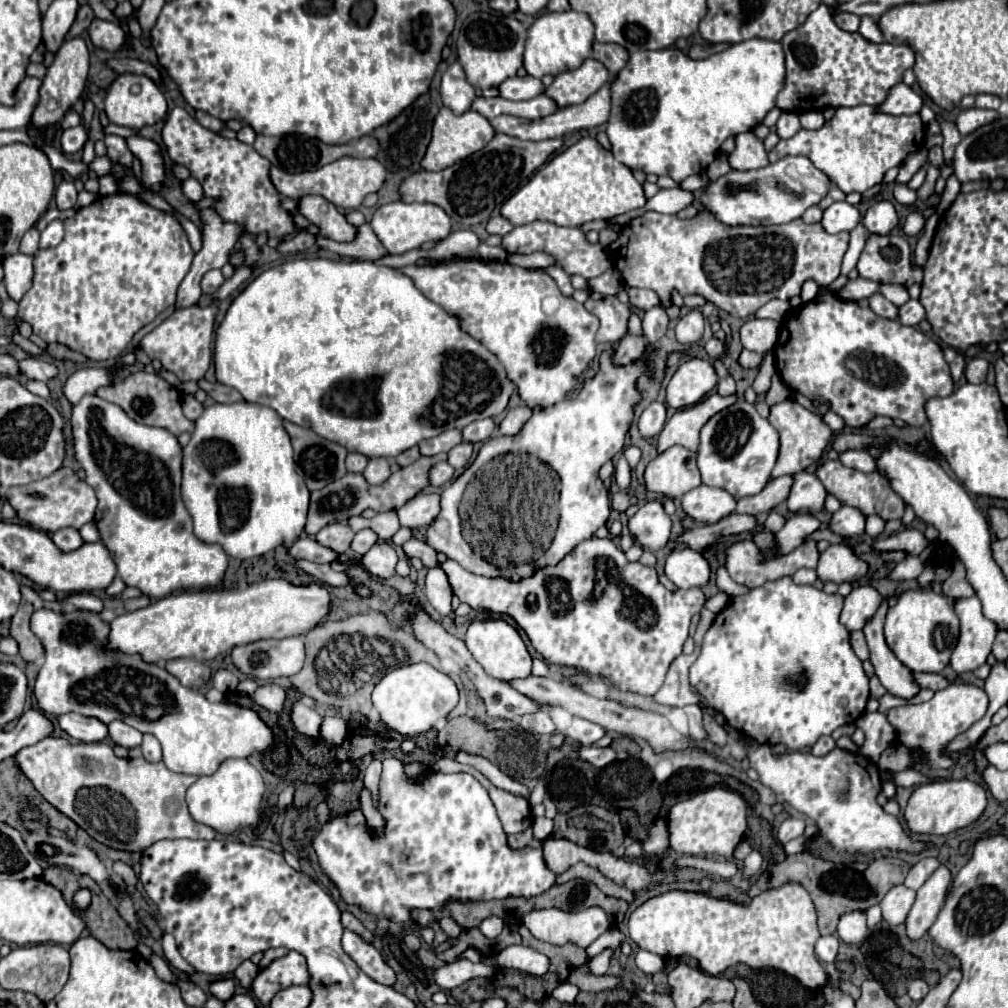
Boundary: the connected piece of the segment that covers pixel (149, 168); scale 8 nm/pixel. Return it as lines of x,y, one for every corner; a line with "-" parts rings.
128,137
126,139
128,149
134,153
136,159
140,159
142,163
142,181
146,187
158,191
162,177
164,177
164,163
162,163
162,153
160,147
150,141
150,139
142,139
142,137

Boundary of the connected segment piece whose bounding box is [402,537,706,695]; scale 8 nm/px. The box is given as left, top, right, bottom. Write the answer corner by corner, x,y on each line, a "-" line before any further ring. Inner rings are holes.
410,539
402,545
408,557
420,559
428,569
440,567
454,591
454,595
472,607
476,613
498,613
512,617
520,629
526,631
532,647
554,665
572,667
576,671
602,675
620,691
632,691
642,695
654,695
664,679
670,663
682,653
682,645
688,639
688,627
694,613
700,613
706,597
702,589
676,589
668,591
656,575
654,567
646,567
642,563
630,563
622,549
618,549
610,539
586,539
582,541
570,555
566,555
558,565
544,567
536,571
532,577
512,583
508,579
496,577
480,577
466,571
452,559
440,563
436,559
436,551
420,541

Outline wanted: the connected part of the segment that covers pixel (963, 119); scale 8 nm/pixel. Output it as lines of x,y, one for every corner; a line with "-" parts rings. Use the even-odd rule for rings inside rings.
968,107
968,109
960,109
958,117
956,117
956,127
960,131
962,137
966,137
970,131
994,121
998,117
996,111
988,111
988,109
978,109
978,107

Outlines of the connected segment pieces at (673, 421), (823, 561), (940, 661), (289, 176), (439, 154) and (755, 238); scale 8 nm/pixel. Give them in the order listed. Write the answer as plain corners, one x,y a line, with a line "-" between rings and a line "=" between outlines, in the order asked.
710,393
706,399
694,403
692,407
678,409
668,419
662,433
658,435
658,451
662,453
672,445
692,447
692,451
696,451
698,449
698,433
700,433
702,425
718,411
734,405
736,399
738,399
738,395
722,397
718,393
=
844,543
830,545
826,551
820,553
820,561
816,567
816,573
822,581
856,581
868,571
868,565
860,561
852,549
=
910,589
898,597
898,603
888,609
884,637
892,653
914,673
940,673
948,663
958,643
958,615
948,605
946,597
928,589
=
354,157
338,159
338,161
328,163
326,167
320,167
316,171
286,173
278,167
272,167
272,171
270,171
270,179
272,179
272,183
280,195
292,197
296,201
302,195
322,195
326,201
330,201
342,209
360,207
368,193
376,193
382,187
384,177
386,177
386,169
376,159
354,159
=
442,107
440,113
436,115
436,119
434,119
432,139
430,139
430,145
426,149
426,155
422,157
422,169
442,171
446,167
452,167
454,163
458,163
458,161
466,159
468,155
480,151
492,137
494,137
494,129
484,115
480,115
472,109
462,113
462,115
454,115
448,107
=
706,209
692,219
646,211
624,225
608,249
624,283
656,291
662,307
670,307
670,293
678,291
682,297
702,295
732,317
746,319
770,299
786,301
800,295
806,279
814,279
820,287
830,285
840,275
848,239
846,231
830,235
820,223
808,225
802,219
768,227
730,227

